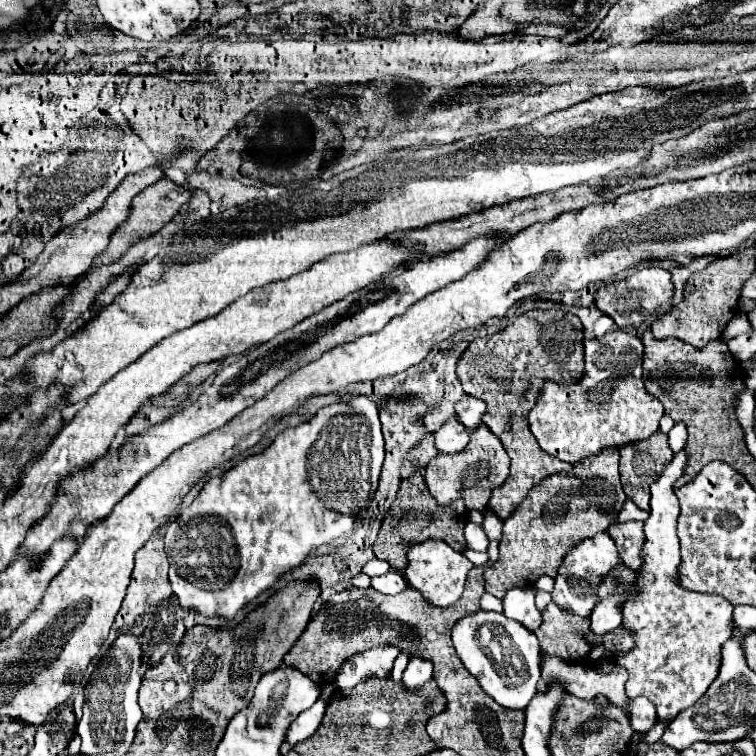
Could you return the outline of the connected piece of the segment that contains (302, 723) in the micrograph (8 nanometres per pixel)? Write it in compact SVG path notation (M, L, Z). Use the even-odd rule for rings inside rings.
M333 686L323 688L319 700L309 710L301 712L301 716L291 724L291 728L289 728L287 736L285 736L285 742L295 746L295 744L299 744L299 742L303 742L303 740L307 740L307 738L311 738L315 734L317 726L321 724L321 718L323 718L323 712L327 708L327 700L331 698L331 694L333 694Z

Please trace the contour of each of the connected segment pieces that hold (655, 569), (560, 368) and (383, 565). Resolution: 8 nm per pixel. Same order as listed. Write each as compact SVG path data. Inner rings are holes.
M681 450L673 456L669 466L661 472L661 476L651 484L651 510L649 518L645 520L645 544L641 552L641 568L637 570L637 586L641 588L627 604L623 612L623 626L635 634L635 648L627 654L617 656L617 664L627 668L629 680L625 684L627 696L649 698L655 708L659 720L673 720L679 712L693 706L715 680L721 660L721 644L731 636L733 630L733 606L723 600L721 596L713 594L697 594L677 586L677 564L679 564L679 538L677 538L677 516L679 516L679 502L673 492L673 484L685 474L687 468L687 452Z
M531 310L515 318L505 330L475 338L469 342L467 350L457 362L457 378L465 394L479 398L487 404L483 424L499 436L503 448L511 458L509 480L493 490L487 510L507 520L517 506L525 500L527 492L539 484L539 480L569 470L571 464L549 456L541 450L536 438L527 427L525 416L545 380L555 380L557 384L575 384L583 376L583 324L581 320L565 310Z
M373 558L373 560L369 560L363 568L361 568L361 572L363 574L367 574L367 576L375 576L375 574L385 574L385 572L389 572L389 564L387 562L381 562L379 558Z

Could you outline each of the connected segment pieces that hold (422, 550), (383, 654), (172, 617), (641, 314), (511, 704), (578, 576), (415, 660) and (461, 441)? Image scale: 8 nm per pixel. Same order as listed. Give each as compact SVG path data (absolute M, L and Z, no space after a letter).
M431 538L431 540L419 542L419 544L409 548L409 552L407 552L407 568L401 574L405 576L405 582L411 588L419 590L423 600L427 600L429 604L451 606L461 598L465 578L467 578L467 572L471 568L473 568L473 564L465 558L463 552L455 552L443 540L433 540Z
M381 644L377 648L367 648L357 656L349 656L349 660L341 664L341 672L335 676L335 684L341 690L347 690L367 678L385 678L393 668L399 652L401 648L393 644Z
M177 596L163 600L155 606L149 624L141 636L143 644L143 662L157 664L161 656L177 648L179 640L185 634L185 610L177 604Z
M647 266L637 270L633 276L613 282L613 284L605 284L595 292L595 306L609 318L613 318L613 322L625 330L629 326L633 328L643 328L647 324L647 320L657 312L657 308L665 302L671 300L673 294L673 284L671 284L671 272L661 270L657 266Z
M479 610L473 616L461 618L451 632L455 652L465 664L469 674L473 674L481 688L495 698L497 704L509 710L525 710L531 698L537 694L539 682L539 644L537 636L525 626L509 620L497 612Z
M601 532L597 536L585 538L581 544L577 544L575 548L571 548L569 554L565 554L561 570L557 570L555 576L555 588L551 592L553 602L573 614L579 616L589 616L599 600L597 596L597 588L603 582L603 578L617 566L621 564L619 552L611 540L611 536L607 532Z
M411 656L407 670L403 672L403 684L407 688L421 688L425 682L429 682L433 676L433 664L431 660L419 658L419 656Z
M449 418L439 430L433 432L435 448L443 454L455 454L461 452L469 442L469 430L457 420Z

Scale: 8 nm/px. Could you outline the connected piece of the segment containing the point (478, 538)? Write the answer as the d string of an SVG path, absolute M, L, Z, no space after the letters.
M467 522L467 526L465 526L465 540L467 540L469 548L475 548L475 550L481 550L481 552L487 550L487 538L485 538L485 532L481 532L479 524Z

